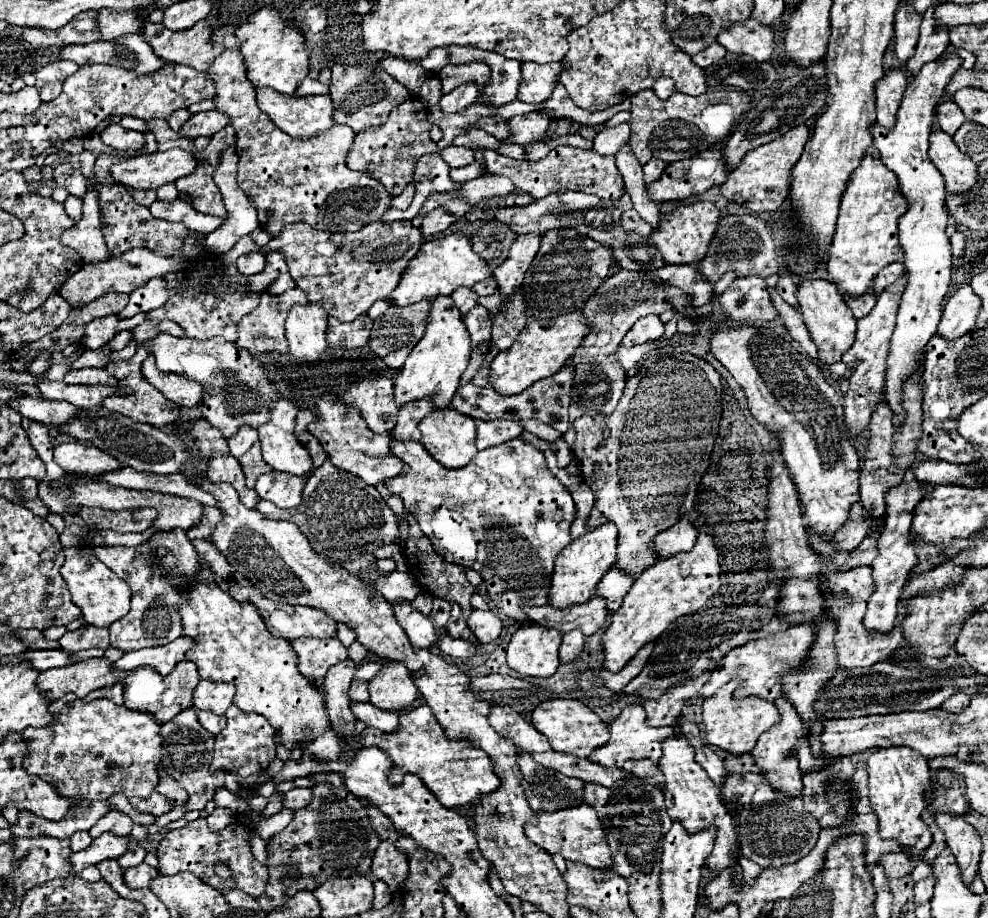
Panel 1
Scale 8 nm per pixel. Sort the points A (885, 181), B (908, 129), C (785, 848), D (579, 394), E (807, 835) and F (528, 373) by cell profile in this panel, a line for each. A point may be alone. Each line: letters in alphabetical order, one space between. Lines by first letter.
A
B
C E
D
F

